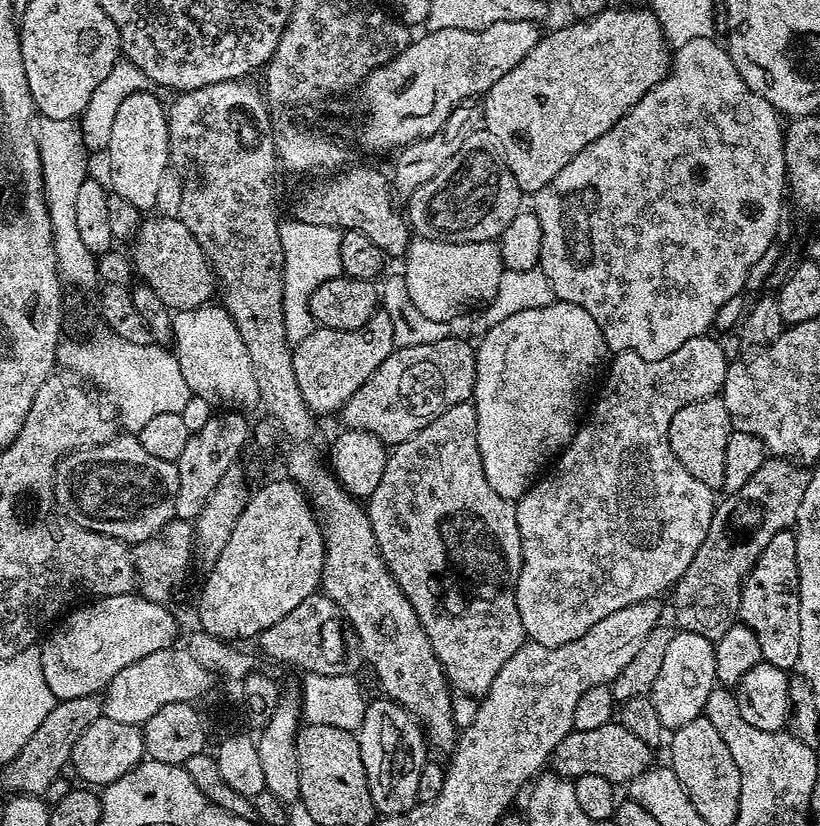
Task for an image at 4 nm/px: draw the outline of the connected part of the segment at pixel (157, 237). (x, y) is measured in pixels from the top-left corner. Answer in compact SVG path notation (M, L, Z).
M152 214L149 218L141 219L140 229L130 241L130 259L135 272L143 283L150 286L150 290L154 290L154 294L158 294L158 298L162 298L162 302L166 302L166 306L177 312L184 310L194 310L195 307L202 307L213 299L211 297L218 292L218 281L216 273L212 270L212 263L206 258L206 254L202 250L202 246L198 246L198 238L194 238L194 234L190 234L190 230L186 230L186 226L179 218L174 216L161 216Z

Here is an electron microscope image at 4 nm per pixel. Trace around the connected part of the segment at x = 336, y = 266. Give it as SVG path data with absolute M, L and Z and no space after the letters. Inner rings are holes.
M295 218L289 219L289 221L289 224L284 222L280 226L282 254L284 255L284 322L289 341L295 342L306 338L306 334L310 334L314 327L312 311L308 305L314 290L318 290L318 286L322 286L322 282L330 282L335 276L341 275L342 232L341 229L330 226L310 226Z

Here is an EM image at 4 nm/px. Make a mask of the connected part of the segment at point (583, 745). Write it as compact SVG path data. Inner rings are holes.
M613 722L597 726L594 730L568 732L566 738L562 738L562 742L558 742L552 751L550 764L560 776L575 778L582 774L598 774L611 784L624 786L653 763L652 756L653 749L648 748L642 738L630 734L630 730L626 730L626 726L619 722Z

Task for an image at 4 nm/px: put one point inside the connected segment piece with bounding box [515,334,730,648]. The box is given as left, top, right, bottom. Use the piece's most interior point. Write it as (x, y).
(617, 521)

